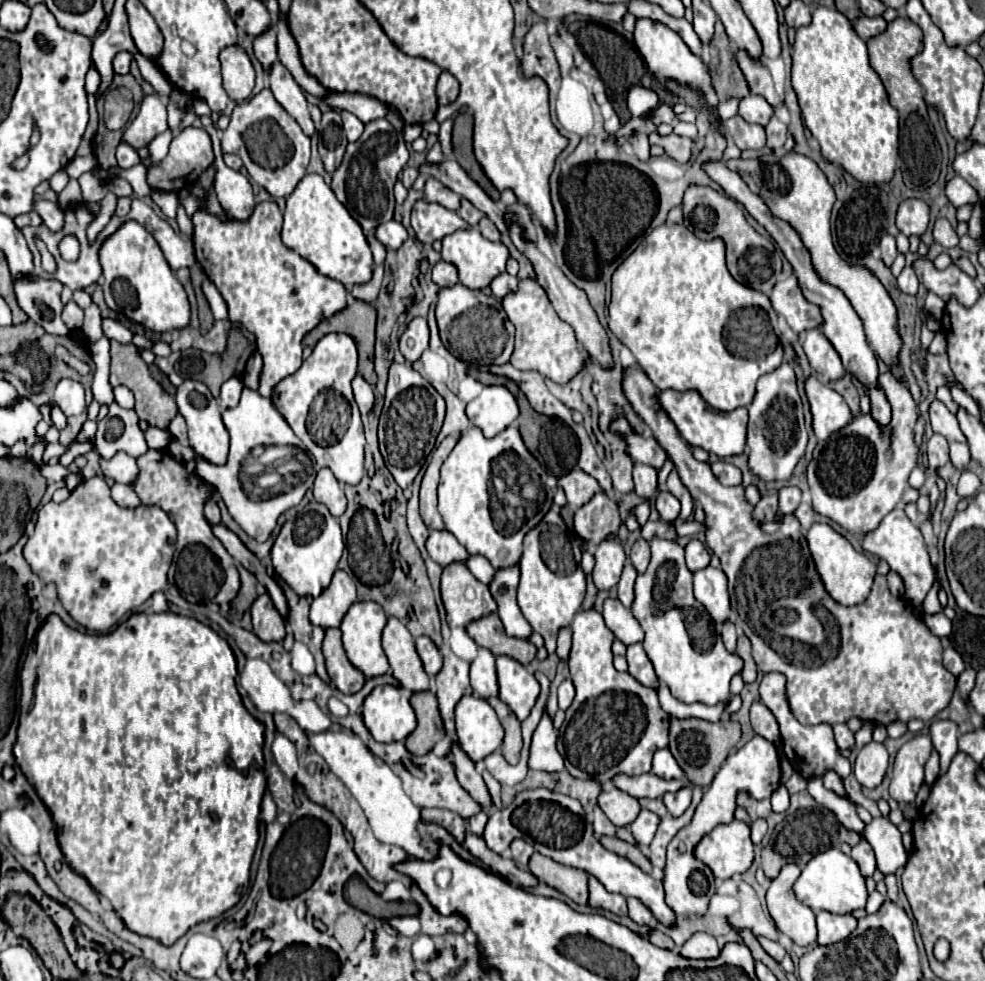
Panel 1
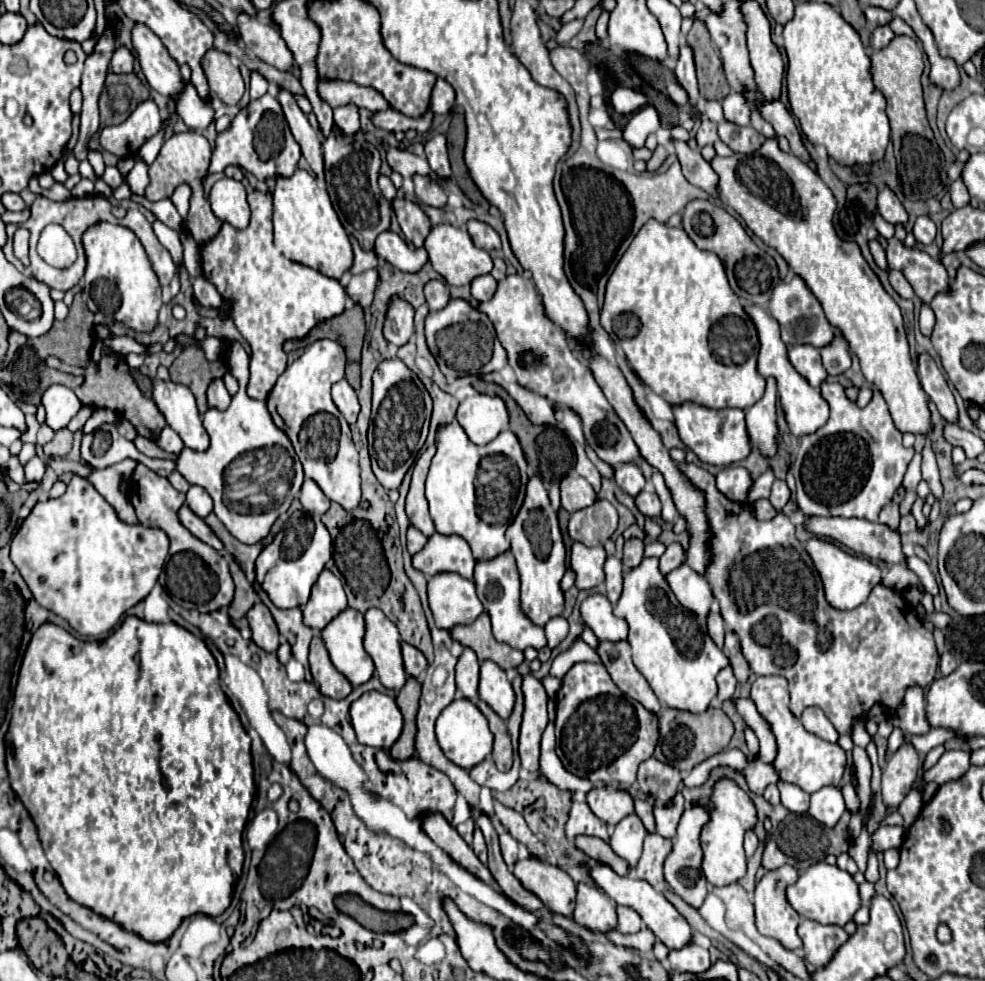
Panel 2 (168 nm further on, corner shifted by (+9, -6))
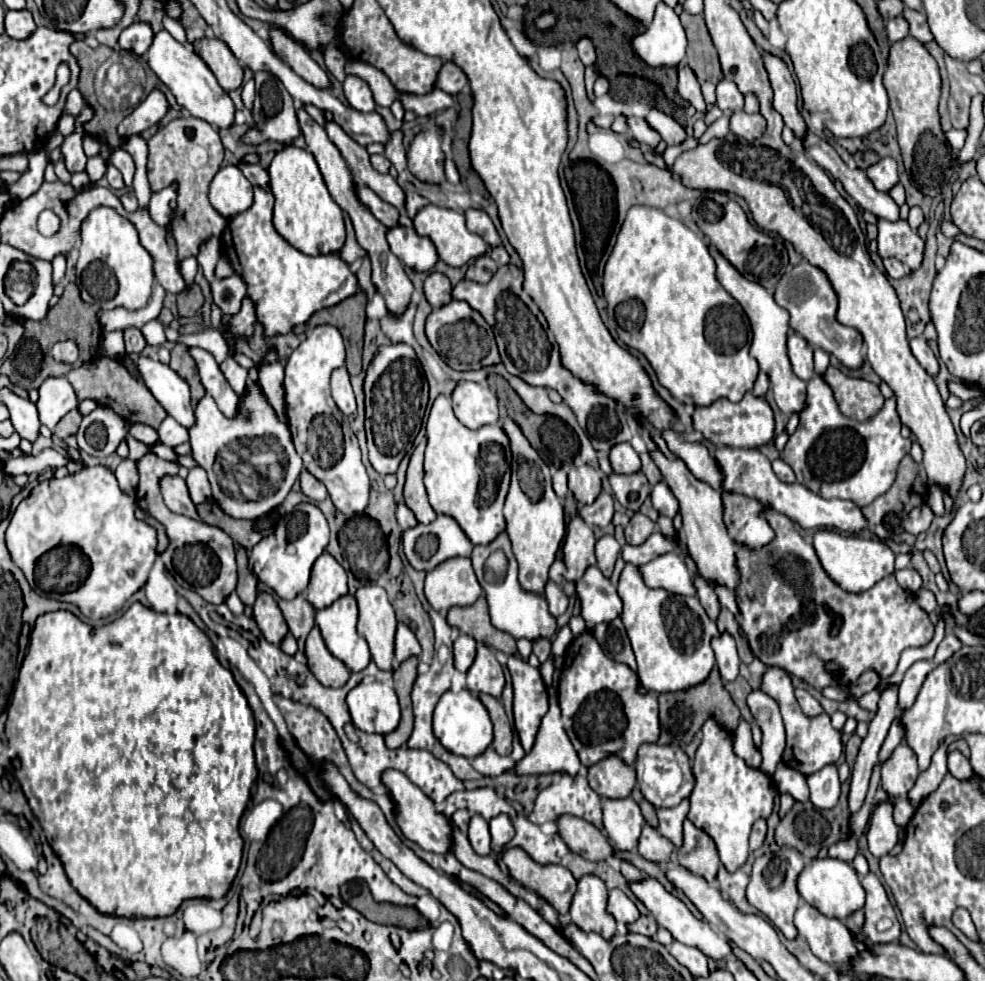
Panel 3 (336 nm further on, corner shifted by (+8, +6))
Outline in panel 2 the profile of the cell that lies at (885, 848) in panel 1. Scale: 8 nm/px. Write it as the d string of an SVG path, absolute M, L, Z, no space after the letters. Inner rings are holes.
M880 826L874 834L872 834L872 848L876 852L884 852L888 848L900 848L902 840L904 840L904 832L906 826Z

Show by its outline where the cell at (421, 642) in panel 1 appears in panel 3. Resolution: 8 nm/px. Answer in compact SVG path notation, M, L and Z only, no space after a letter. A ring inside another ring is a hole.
M401 622L397 626L397 636L395 636L395 660L403 662L409 656L419 656L421 654L421 644L417 636Z

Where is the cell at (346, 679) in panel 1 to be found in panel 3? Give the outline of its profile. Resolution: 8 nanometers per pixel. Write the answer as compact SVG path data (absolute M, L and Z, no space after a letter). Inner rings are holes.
M317 626L307 636L305 656L307 656L309 670L315 674L315 678L323 686L341 688L349 680L349 676L351 676L349 668L327 650L327 646L325 646L325 642L323 642L321 632L319 632Z

